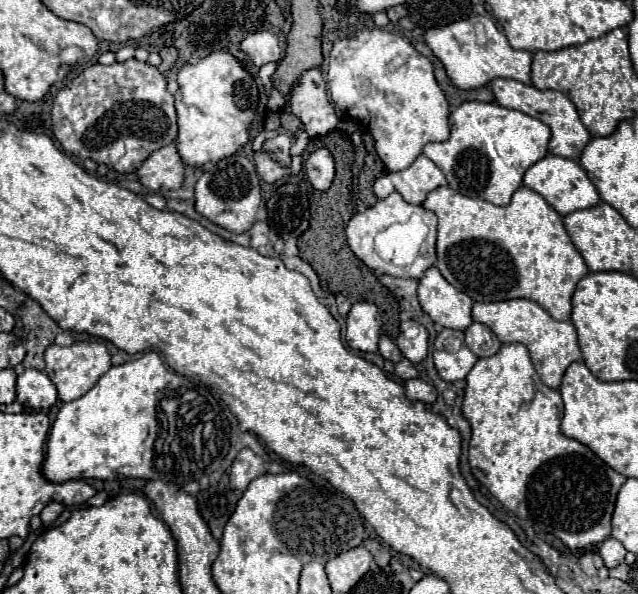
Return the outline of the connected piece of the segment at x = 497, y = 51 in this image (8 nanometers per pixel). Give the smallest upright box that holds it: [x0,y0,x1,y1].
[426,16,532,90]

